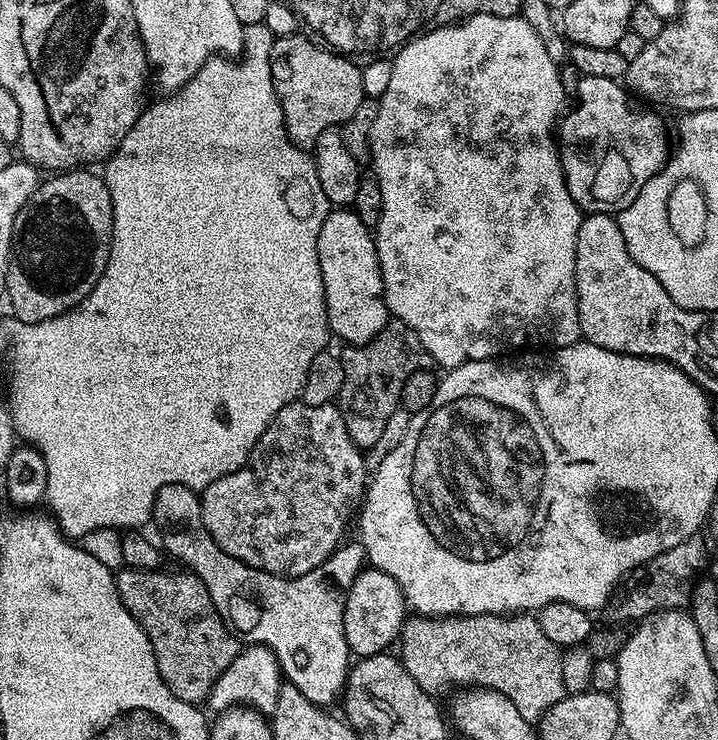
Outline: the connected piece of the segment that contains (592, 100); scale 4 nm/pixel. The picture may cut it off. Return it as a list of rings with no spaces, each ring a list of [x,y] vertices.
[[[585,76],[579,82],[576,92],[580,101],[568,117],[563,117],[558,132],[564,181],[570,190],[570,198],[574,198],[581,213],[612,214],[630,206],[645,182],[663,168],[670,155],[668,132],[654,113],[631,104],[629,93],[623,87],[620,89],[617,81]]]

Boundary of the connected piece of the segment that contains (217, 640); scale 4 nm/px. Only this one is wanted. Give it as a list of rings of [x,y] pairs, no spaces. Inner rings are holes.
[[[124,566],[115,573],[116,589],[126,610],[142,626],[146,638],[150,638],[152,653],[158,662],[158,670],[162,674],[165,686],[175,696],[182,698],[182,702],[199,705],[207,701],[214,682],[218,682],[226,666],[234,662],[242,644],[218,614],[208,593],[208,587],[200,581],[200,577],[194,575],[191,570],[184,570],[181,573],[181,576],[167,576],[164,570],[139,571]]]

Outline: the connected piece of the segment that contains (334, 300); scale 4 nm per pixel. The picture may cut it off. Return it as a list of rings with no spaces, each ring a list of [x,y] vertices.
[[[340,206],[329,211],[326,222],[322,222],[322,230],[318,230],[318,266],[322,270],[322,286],[331,335],[341,336],[345,340],[343,343],[348,346],[373,340],[388,325],[390,313],[384,301],[384,283],[373,229],[367,228],[362,218],[358,218],[358,214],[352,211],[351,207]]]

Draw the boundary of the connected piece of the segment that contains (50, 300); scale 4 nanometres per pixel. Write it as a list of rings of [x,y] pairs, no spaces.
[[[64,170],[59,174],[52,174],[43,182],[36,185],[36,192],[25,202],[22,210],[18,210],[18,214],[12,223],[12,250],[10,260],[14,267],[11,269],[6,291],[8,291],[8,300],[12,303],[12,312],[15,318],[21,324],[37,324],[46,318],[54,318],[60,316],[88,297],[90,290],[94,290],[94,286],[98,282],[98,278],[102,278],[102,274],[106,270],[106,262],[108,261],[108,247],[112,244],[112,227],[114,226],[114,214],[112,213],[112,199],[110,198],[110,190],[106,186],[103,175],[92,173],[92,170]]]

